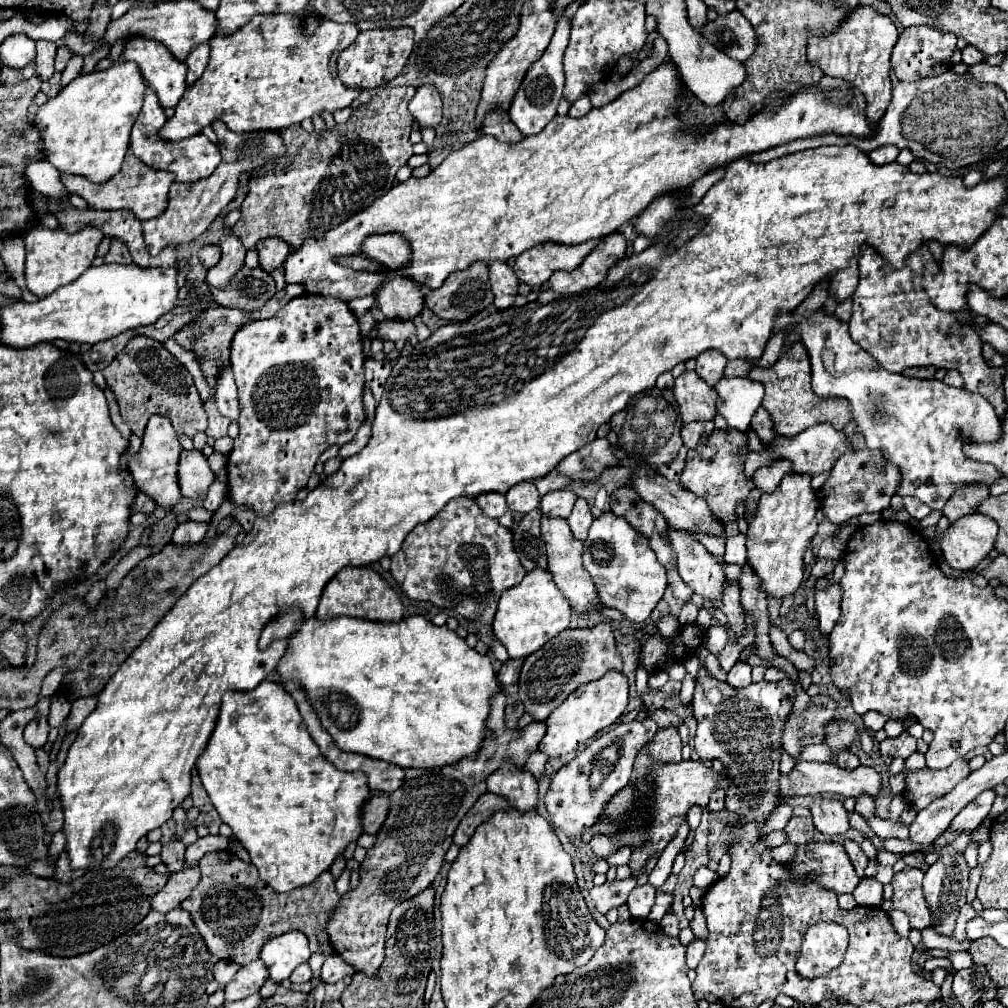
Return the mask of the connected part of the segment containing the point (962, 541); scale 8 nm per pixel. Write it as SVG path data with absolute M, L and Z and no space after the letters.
M965 516L953 522L941 538L941 552L951 568L973 570L993 550L997 530L997 522L989 516Z

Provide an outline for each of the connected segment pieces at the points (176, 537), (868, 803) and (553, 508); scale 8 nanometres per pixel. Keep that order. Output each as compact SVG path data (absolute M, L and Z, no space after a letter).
M185 522L185 524L179 524L173 532L173 538L171 542L175 546L185 546L185 544L193 544L193 542L201 542L205 532L207 532L209 524L205 522Z
M861 796L861 798L857 798L855 812L861 814L865 820L875 818L875 802L873 802L873 798L869 798L869 796Z
M555 490L555 492L547 492L541 498L541 512L551 516L551 518L567 518L573 510L577 496L573 494L573 490Z

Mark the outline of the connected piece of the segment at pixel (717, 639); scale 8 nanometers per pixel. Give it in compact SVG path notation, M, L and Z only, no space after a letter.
M715 624L709 628L707 636L705 636L705 648L711 650L713 654L719 654L719 650L724 648L725 642L729 640L729 628L727 624Z

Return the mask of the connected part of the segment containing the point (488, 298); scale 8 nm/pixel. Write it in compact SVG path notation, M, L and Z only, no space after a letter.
M475 262L467 270L451 274L439 290L431 290L425 296L425 306L439 318L445 318L451 322L465 322L471 316L479 314L481 310L489 308L491 304L493 304L493 292L489 284L489 268L485 262Z

